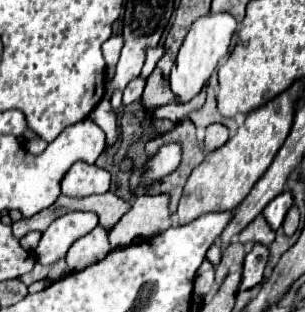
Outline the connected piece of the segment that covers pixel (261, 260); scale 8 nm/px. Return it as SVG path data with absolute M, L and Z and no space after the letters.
M255 245L247 255L245 255L245 263L243 263L243 279L241 279L241 291L243 289L251 289L257 283L263 281L263 269L267 263L267 247Z

